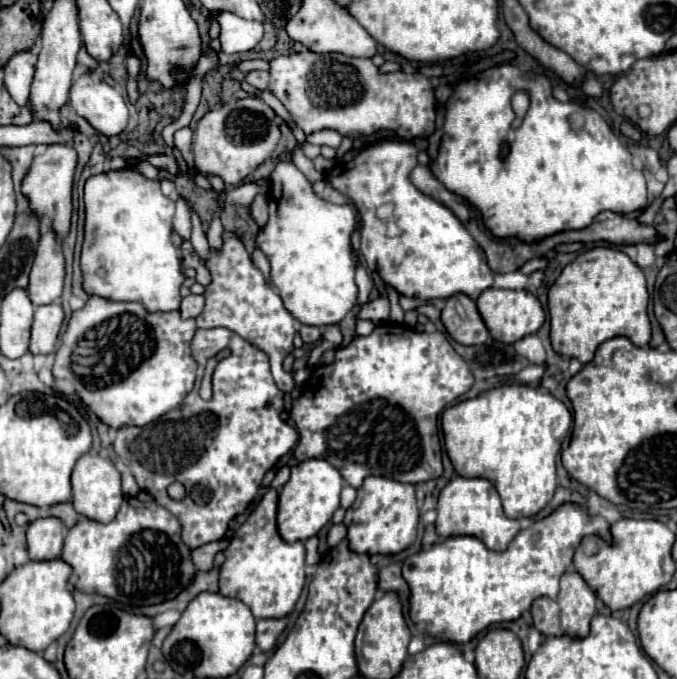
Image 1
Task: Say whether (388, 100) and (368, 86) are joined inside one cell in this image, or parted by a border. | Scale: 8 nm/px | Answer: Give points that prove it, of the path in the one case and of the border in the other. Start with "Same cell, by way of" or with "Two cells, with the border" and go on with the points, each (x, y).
Same cell, by way of (380, 94)

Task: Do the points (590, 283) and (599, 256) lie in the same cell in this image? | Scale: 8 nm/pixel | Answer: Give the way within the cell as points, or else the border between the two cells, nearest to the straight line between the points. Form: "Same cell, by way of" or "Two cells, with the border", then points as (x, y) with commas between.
Same cell, by way of (599, 263)

